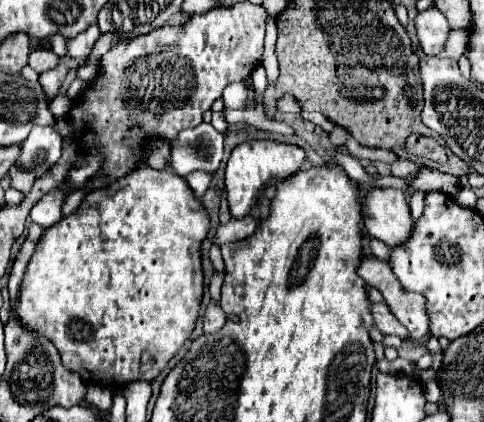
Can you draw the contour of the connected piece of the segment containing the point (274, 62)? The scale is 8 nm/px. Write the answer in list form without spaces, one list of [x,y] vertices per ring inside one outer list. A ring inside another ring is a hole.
[[[269,16],[264,40],[264,53],[261,60],[261,63],[266,70],[267,80],[269,83],[275,82],[279,77],[279,64],[275,54],[277,36],[276,20],[272,16]]]

